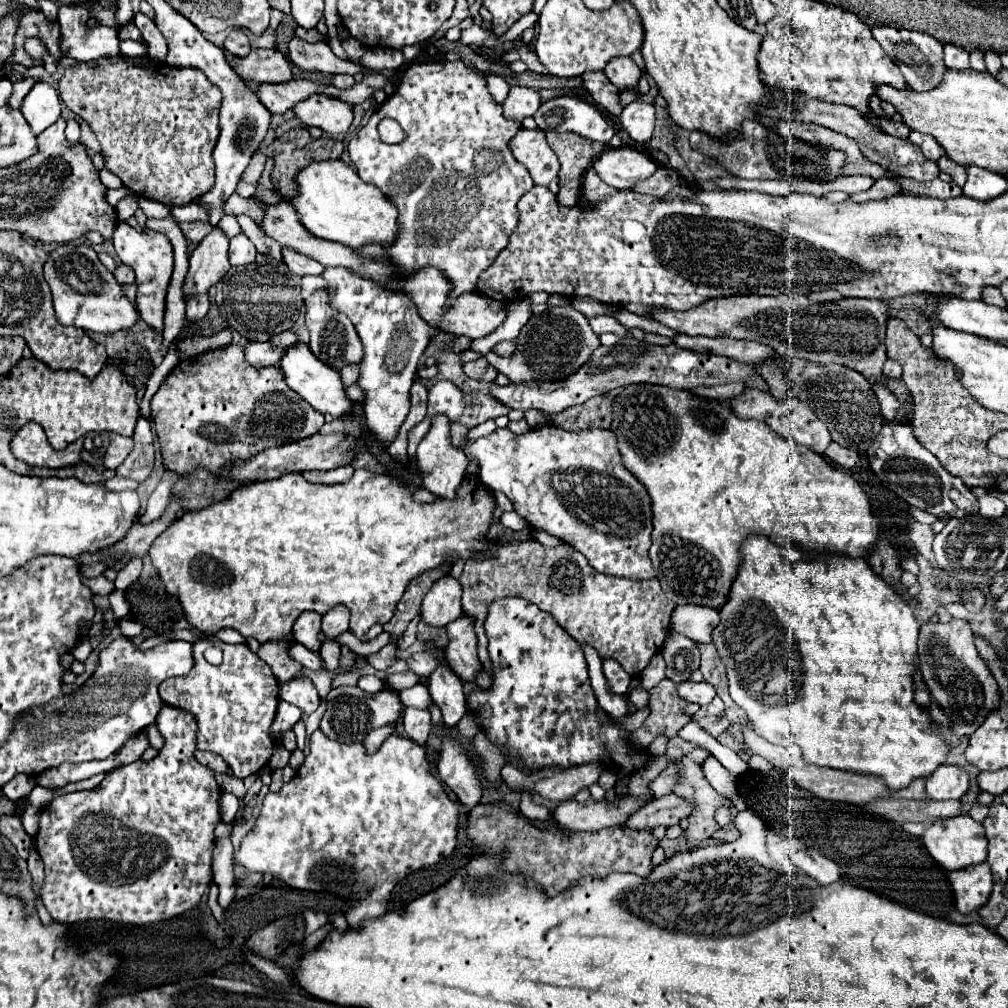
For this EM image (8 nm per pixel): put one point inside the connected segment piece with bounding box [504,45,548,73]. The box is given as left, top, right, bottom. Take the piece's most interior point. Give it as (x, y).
(526, 53)

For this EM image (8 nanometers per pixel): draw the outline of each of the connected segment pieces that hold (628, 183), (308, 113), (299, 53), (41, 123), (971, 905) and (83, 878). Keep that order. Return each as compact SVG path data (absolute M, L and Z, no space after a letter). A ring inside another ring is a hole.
M618 147L602 151L592 167L604 183L616 189L630 189L638 181L650 177L658 165L638 149Z
M310 95L306 101L298 101L292 111L304 125L320 127L330 137L340 137L352 123L352 107L330 95Z
M292 37L288 41L288 59L300 69L306 71L322 71L322 73L346 73L346 75L356 75L356 73L368 73L368 69L356 61L350 59L340 59L332 53L330 45L324 41L318 43L308 43L300 37Z
M36 83L24 97L22 113L32 127L34 135L40 135L46 127L60 119L60 95L48 83Z
M988 863L970 865L966 869L950 871L948 879L956 895L956 909L960 913L970 913L982 907L992 891L992 871Z
M162 703L156 725L164 737L164 747L152 761L120 765L98 787L60 795L42 809L36 851L44 861L46 877L40 897L54 921L78 923L102 919L130 925L158 923L194 909L208 891L222 789L214 779L214 771L194 757L198 721L194 721L192 713Z

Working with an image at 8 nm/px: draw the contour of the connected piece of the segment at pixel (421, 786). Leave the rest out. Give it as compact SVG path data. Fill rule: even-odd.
M314 731L310 737L310 753L306 755L306 761L302 763L302 767L298 769L296 777L286 783L278 793L268 793L264 797L264 805L260 811L260 817L256 821L256 827L244 837L240 851L236 853L236 863L244 865L248 871L256 871L256 873L270 873L272 877L282 879L284 883L288 883L290 887L298 887L298 889L312 889L312 891L330 891L330 893L338 893L342 897L354 899L356 905L352 905L346 913L348 925L358 929L364 921L368 919L378 919L386 913L386 901L390 899L390 891L394 889L394 885L406 877L412 871L418 871L422 867L428 865L436 865L438 861L446 859L452 855L452 851L456 849L456 833L458 833L458 805L448 797L446 789L442 787L440 781L436 781L436 777L430 773L428 767L428 759L424 753L424 747L420 747L418 743L414 743L412 739L400 737L400 735L390 735L386 737L386 741L382 743L382 747L378 749L378 753L374 755L366 755L364 747L360 743L340 743L340 741L332 741L328 739L322 731Z

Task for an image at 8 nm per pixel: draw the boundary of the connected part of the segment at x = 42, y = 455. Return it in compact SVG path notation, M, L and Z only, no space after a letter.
M30 421L22 429L18 429L10 441L14 457L28 465L42 465L42 467L64 467L74 465L80 459L80 449L84 445L84 437L70 443L64 451L52 449L46 439L44 429Z

